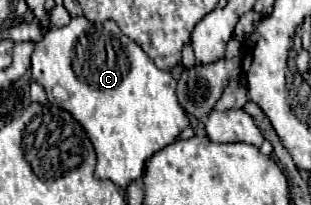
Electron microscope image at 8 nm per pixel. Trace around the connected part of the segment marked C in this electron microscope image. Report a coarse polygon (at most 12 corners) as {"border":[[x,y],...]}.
{"border":[[71,18],[33,80],[97,152],[141,180],[189,126],[175,78],[113,24]]}

